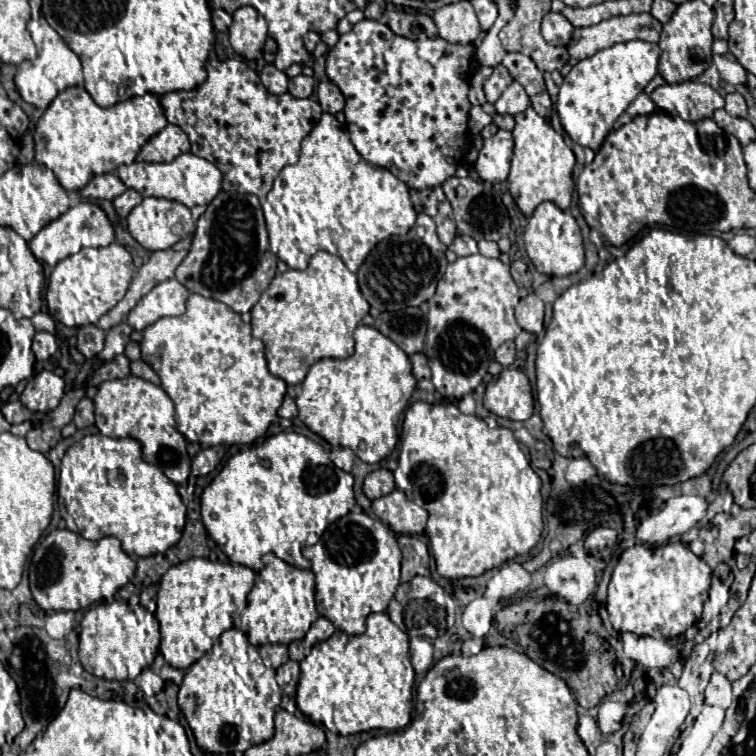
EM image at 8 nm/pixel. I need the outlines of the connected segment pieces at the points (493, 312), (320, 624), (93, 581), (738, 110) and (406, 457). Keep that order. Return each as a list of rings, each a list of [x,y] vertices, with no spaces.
[[[473,254],[457,258],[447,266],[435,296],[429,300],[429,324],[423,348],[435,390],[447,400],[471,394],[487,374],[495,350],[521,332],[513,316],[513,308],[519,302],[517,292],[519,288],[509,274],[509,266],[501,260]]]
[[[327,618],[315,620],[313,626],[311,626],[311,630],[309,630],[309,632],[305,634],[305,638],[303,638],[303,648],[309,652],[317,642],[327,640],[333,632],[335,632],[335,626],[333,626]]]
[[[53,530],[49,532],[37,546],[29,566],[31,592],[35,602],[43,610],[79,610],[89,608],[95,602],[111,600],[119,588],[123,588],[135,574],[135,560],[127,556],[117,538],[101,538],[101,540],[85,540],[71,530]]]
[[[737,92],[725,96],[725,110],[727,110],[727,114],[731,114],[731,116],[741,116],[741,118],[747,116],[747,104],[745,104],[743,96],[737,94]]]
[[[413,402],[403,418],[399,466],[393,472],[397,490],[429,512],[425,534],[443,578],[481,576],[509,558],[533,550],[543,532],[541,478],[533,472],[509,428],[489,428],[477,416],[463,414],[455,404]]]

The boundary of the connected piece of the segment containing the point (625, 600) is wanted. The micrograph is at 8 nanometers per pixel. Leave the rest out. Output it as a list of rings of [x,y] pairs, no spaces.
[[[683,542],[657,548],[635,544],[621,554],[613,570],[607,594],[609,620],[617,632],[677,638],[701,618],[709,584],[711,568]]]

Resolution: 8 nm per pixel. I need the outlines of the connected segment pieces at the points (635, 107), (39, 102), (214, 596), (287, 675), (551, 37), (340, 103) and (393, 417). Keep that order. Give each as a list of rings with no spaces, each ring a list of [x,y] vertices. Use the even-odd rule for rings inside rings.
[[[641,92],[641,94],[631,102],[631,106],[619,116],[617,126],[623,126],[623,124],[631,122],[631,120],[633,120],[635,116],[639,116],[639,114],[653,114],[655,110],[657,110],[657,106],[655,106],[655,102],[651,100],[651,96],[645,94],[645,92]]]
[[[31,16],[27,30],[37,46],[37,58],[19,64],[17,76],[15,76],[15,86],[25,102],[45,110],[61,90],[65,90],[69,86],[83,86],[81,60],[79,60],[79,56],[75,56],[75,52],[71,52],[71,48],[67,48],[63,38],[47,24],[47,20],[43,16]]]
[[[191,558],[171,566],[157,594],[155,618],[161,626],[161,654],[173,668],[189,668],[199,660],[221,636],[233,626],[233,596],[247,596],[255,580],[255,572],[239,564],[211,562],[209,558]]]
[[[287,662],[281,668],[277,668],[277,684],[289,698],[295,696],[297,682],[299,682],[299,664],[297,662]]]
[[[551,10],[547,16],[543,16],[541,34],[551,46],[567,46],[573,34],[573,26],[561,12]]]
[[[321,82],[319,84],[317,100],[319,100],[323,112],[329,112],[329,114],[337,114],[345,106],[345,98],[343,98],[341,90],[333,82]]]
[[[359,324],[353,338],[355,338],[353,356],[349,356],[345,360],[323,358],[309,368],[307,378],[303,380],[301,392],[295,398],[295,402],[299,408],[299,418],[311,432],[319,434],[323,440],[327,440],[333,446],[351,448],[363,462],[375,464],[393,452],[393,448],[399,440],[399,434],[397,434],[399,418],[401,418],[405,406],[409,404],[411,394],[415,392],[417,380],[411,372],[411,362],[409,362],[407,354],[393,340],[383,336],[377,328]]]

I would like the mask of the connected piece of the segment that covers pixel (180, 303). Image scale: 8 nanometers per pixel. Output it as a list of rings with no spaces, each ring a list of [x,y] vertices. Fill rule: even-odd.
[[[175,278],[157,284],[149,294],[145,294],[139,304],[129,312],[127,322],[135,330],[143,330],[163,316],[181,316],[185,312],[185,302],[189,290]]]

